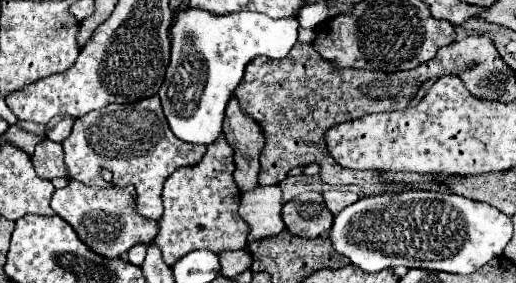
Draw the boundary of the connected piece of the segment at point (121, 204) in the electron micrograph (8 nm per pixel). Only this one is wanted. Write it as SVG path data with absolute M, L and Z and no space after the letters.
M69 181L67 187L57 189L53 193L51 207L61 219L65 219L75 229L77 237L93 253L115 259L123 257L133 245L151 243L159 231L159 221L147 221L145 217L139 217L139 213L135 213L133 199L135 199L135 189L131 189L131 185L91 187L91 185L81 185L81 181Z

